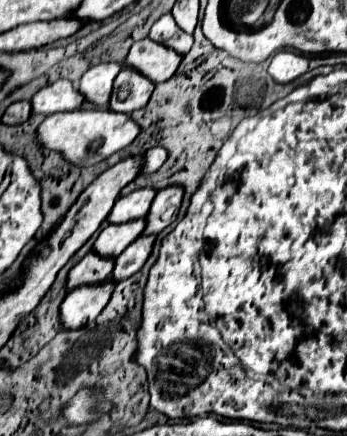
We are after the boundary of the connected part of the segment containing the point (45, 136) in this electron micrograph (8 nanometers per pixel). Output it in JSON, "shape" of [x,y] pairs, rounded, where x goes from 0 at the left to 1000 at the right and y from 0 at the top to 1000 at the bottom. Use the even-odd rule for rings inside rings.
{"shape":[[[216,250],[210,259],[153,259],[141,264],[107,296],[107,333],[118,342],[164,346],[182,356],[187,369],[256,383],[280,378],[285,369],[303,369],[314,356],[349,346],[366,337],[389,314],[401,310],[395,282],[360,264],[360,259],[326,259],[326,255],[285,255],[285,250]]]}

